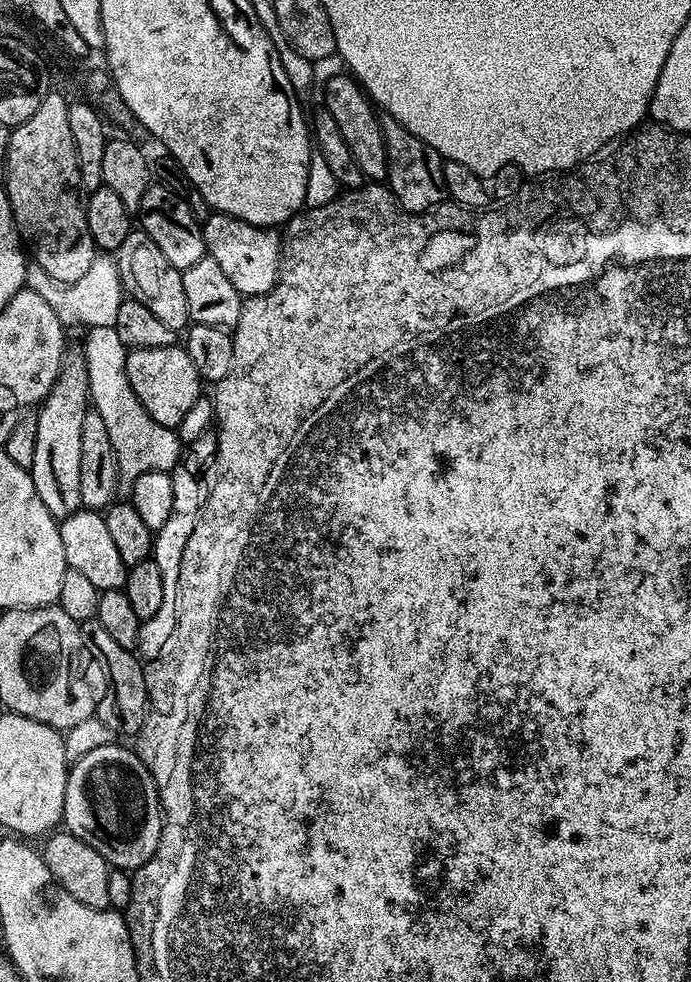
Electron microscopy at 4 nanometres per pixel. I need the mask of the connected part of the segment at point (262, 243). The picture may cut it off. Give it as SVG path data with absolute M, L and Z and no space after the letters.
M213 211L203 217L202 227L204 230L204 251L206 255L214 258L214 262L218 262L218 267L226 274L226 278L230 278L230 283L234 285L234 290L238 290L241 297L261 296L276 285L277 280L280 279L282 267L282 240L275 231L247 224L238 218L227 216L225 212L218 211Z

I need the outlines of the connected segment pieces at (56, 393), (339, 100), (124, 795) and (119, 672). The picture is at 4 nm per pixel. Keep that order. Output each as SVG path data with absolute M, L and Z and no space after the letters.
M69 355L60 368L50 394L39 405L34 460L30 469L34 490L55 520L80 511L79 469L82 467L82 421L90 410L88 363L83 355Z
M351 75L332 76L324 84L323 107L328 109L330 118L338 122L338 130L345 139L352 155L352 162L356 163L362 175L372 182L384 182L388 178L388 159L384 135L380 129L380 116L368 93L356 83Z
M123 743L107 744L106 746L98 746L98 750L90 750L90 754L86 754L81 760L75 761L69 767L68 781L66 782L66 798L64 799L64 819L63 827L69 832L73 832L78 838L82 838L82 842L86 842L86 846L94 846L94 850L98 850L98 854L102 854L102 858L106 858L109 866L116 870L135 870L141 868L143 864L149 860L158 850L158 842L162 834L162 826L164 825L164 812L160 808L160 795L158 794L158 786L152 777L152 769L140 761L139 755L131 747L123 748Z
M96 619L82 620L79 625L85 644L100 657L107 672L108 688L96 708L95 716L106 722L106 726L110 726L110 730L114 730L121 737L135 737L144 725L144 717L148 711L148 691L141 661L129 649L118 646L118 642L114 642L114 638L110 638L110 634L102 630L102 622Z

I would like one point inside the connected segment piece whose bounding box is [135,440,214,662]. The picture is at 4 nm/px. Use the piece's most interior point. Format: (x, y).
(188, 474)

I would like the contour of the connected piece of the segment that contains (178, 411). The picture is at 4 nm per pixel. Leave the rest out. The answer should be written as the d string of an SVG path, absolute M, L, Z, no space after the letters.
M176 344L131 349L126 358L126 378L130 378L130 386L134 386L138 402L146 406L146 414L167 428L179 429L190 406L194 406L194 402L202 396L202 381L198 370L194 370L194 362L190 362L190 354L183 346Z

